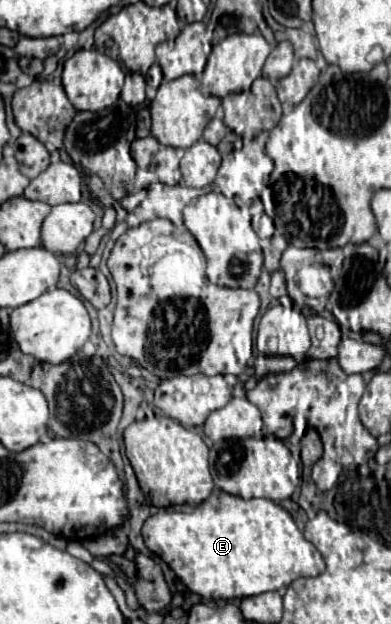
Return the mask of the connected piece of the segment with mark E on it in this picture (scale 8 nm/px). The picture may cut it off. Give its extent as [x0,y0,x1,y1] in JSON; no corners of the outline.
[142,491,326,601]

